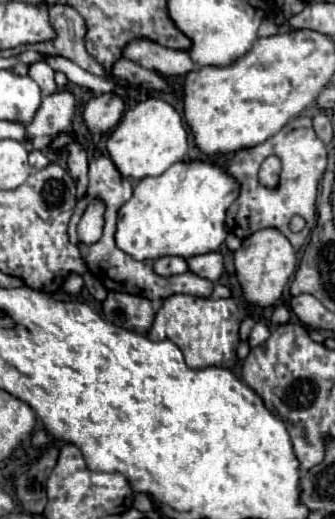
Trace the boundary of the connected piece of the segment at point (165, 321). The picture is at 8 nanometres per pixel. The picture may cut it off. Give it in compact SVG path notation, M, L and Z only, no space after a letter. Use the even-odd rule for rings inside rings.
M172 295L168 297L160 311L156 313L154 325L148 333L152 341L170 339L176 343L184 355L190 369L204 367L226 367L232 369L236 363L240 329L240 311L232 299L202 299L194 295Z

